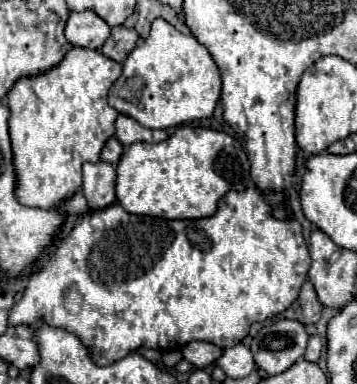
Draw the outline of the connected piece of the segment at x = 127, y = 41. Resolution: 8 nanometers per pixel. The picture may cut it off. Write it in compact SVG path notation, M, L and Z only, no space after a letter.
M117 26L111 30L109 40L101 46L101 52L103 52L103 56L121 64L129 56L129 52L137 46L137 42L139 42L139 34L135 30Z

